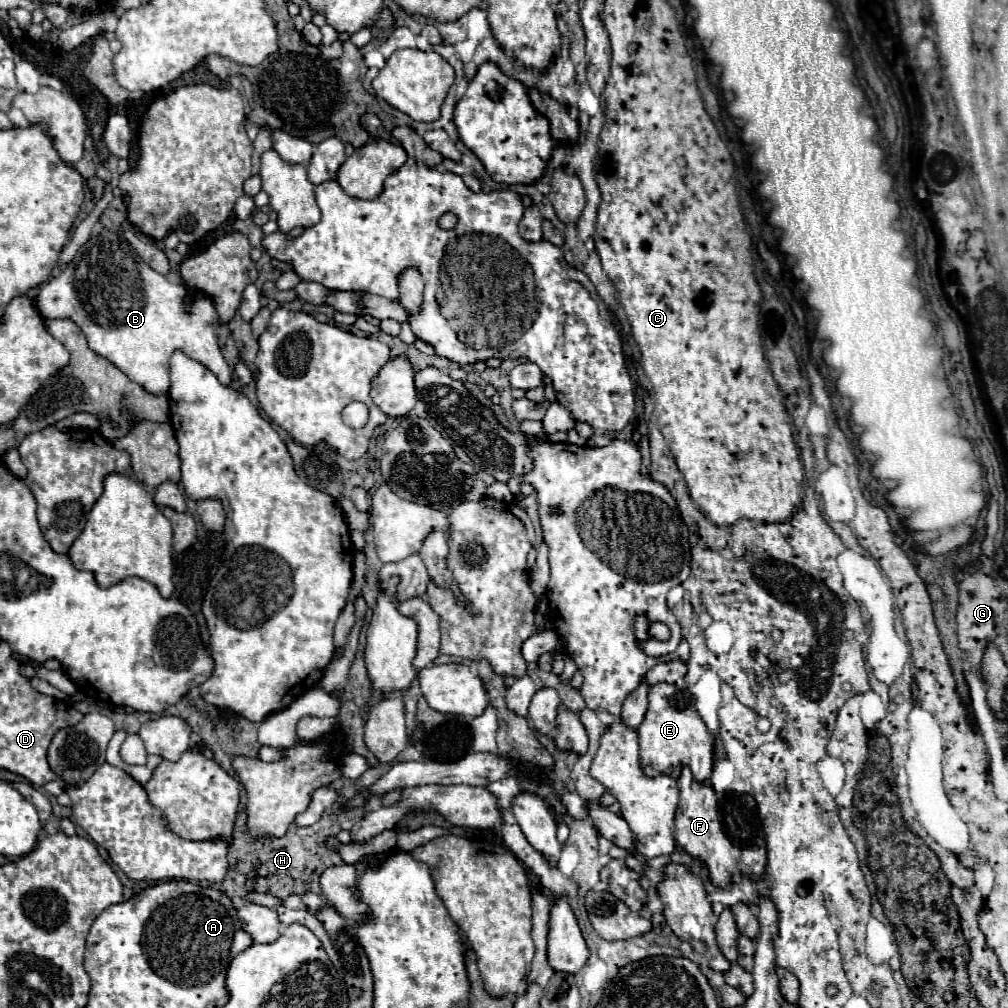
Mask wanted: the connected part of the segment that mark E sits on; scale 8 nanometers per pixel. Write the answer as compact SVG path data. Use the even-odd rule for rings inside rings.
M675 684L651 686L649 688L649 708L647 708L647 714L645 714L637 734L639 734L639 764L647 776L667 774L677 780L683 766L689 766L693 772L693 778L699 782L703 782L711 776L711 772L713 772L713 738L707 732L707 726L701 720L697 708L695 708L695 698L689 690L681 690Z

